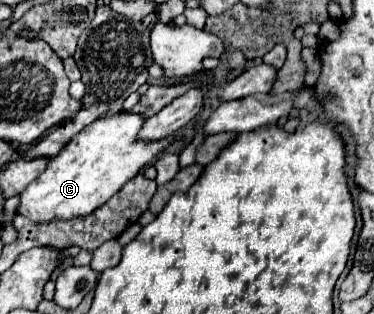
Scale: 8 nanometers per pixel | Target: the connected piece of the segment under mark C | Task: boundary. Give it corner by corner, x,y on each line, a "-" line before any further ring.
132,112
112,114
86,126
80,134
68,142
68,146
54,158
50,158
46,170
34,180
20,200
20,214
28,214
34,222
48,222
52,218
76,218
94,212
106,204
128,180
132,180
154,156
164,152
172,142
174,134
160,142
140,142
138,134
144,128
146,118

